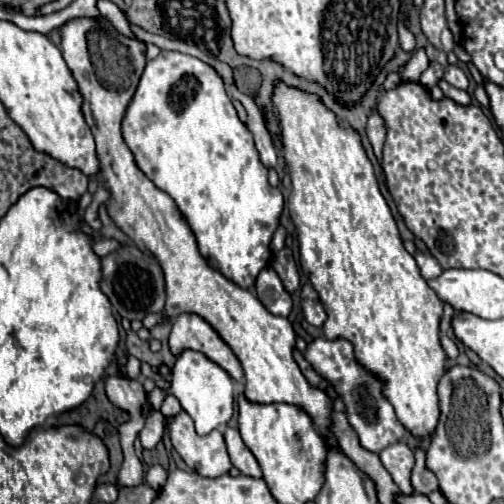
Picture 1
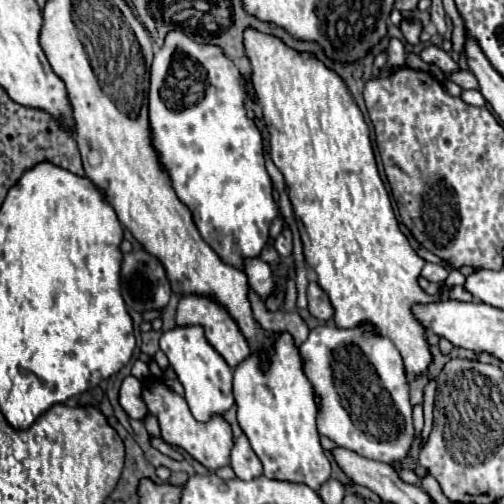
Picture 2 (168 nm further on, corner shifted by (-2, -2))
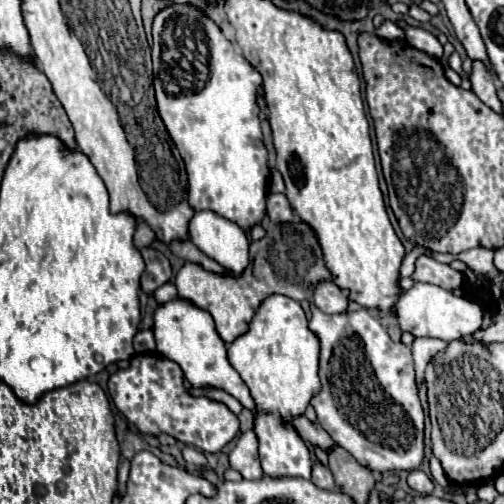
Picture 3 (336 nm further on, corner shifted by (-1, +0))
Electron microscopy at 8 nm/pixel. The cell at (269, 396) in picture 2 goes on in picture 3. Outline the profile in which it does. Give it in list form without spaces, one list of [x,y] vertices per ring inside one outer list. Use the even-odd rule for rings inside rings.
[[[274,294],[262,300],[258,312],[248,324],[248,330],[228,344],[228,360],[250,388],[258,406],[254,432],[260,440],[260,460],[266,476],[310,478],[310,450],[298,432],[284,426],[284,422],[304,414],[310,398],[320,390],[318,354],[320,340],[314,336],[314,332],[310,332],[302,306],[282,294]]]

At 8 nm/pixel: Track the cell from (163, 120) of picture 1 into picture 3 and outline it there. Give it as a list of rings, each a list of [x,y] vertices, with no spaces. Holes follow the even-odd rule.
[[[170,4],[152,24],[152,62],[154,62],[154,90],[158,112],[172,136],[188,172],[190,192],[188,200],[194,210],[214,210],[216,214],[250,230],[254,222],[262,222],[266,212],[266,146],[262,142],[256,94],[262,84],[258,70],[236,52],[234,44],[224,38],[220,28],[200,8],[192,4]]]

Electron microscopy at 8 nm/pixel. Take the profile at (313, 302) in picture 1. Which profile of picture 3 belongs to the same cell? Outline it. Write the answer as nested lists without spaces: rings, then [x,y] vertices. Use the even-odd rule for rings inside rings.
[[[320,282],[314,292],[314,304],[326,314],[344,312],[348,306],[348,292],[334,282]]]

